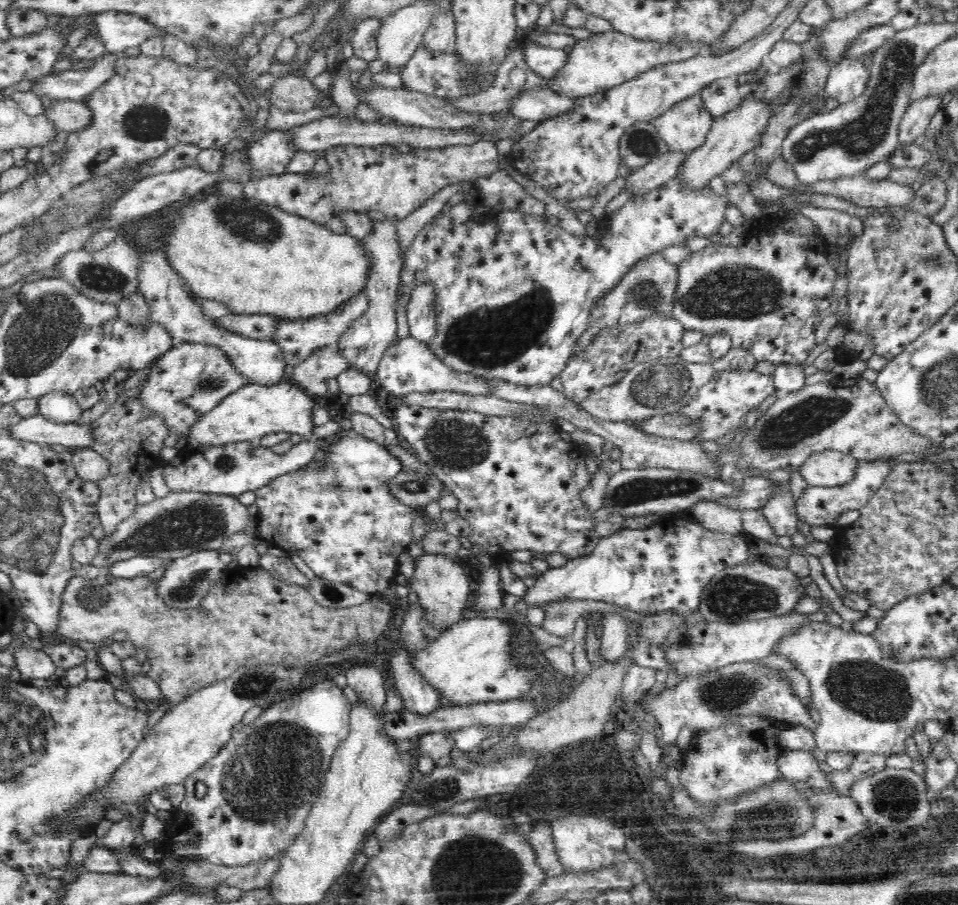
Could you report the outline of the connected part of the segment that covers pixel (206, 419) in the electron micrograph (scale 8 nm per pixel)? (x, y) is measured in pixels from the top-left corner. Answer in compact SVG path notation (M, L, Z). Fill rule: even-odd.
M290 379L272 387L248 383L223 399L214 410L206 412L190 426L185 434L189 445L202 447L224 446L234 442L255 442L261 436L273 432L294 432L302 436L302 441L310 441L313 438L313 398Z

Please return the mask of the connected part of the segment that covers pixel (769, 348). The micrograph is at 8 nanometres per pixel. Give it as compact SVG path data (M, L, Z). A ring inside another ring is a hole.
M790 212L776 214L761 214L754 222L744 226L746 234L738 238L738 242L713 242L706 248L693 252L684 258L677 267L675 278L675 291L671 298L671 315L683 326L683 330L698 330L703 335L714 337L714 334L724 333L732 340L732 349L748 350L758 362L772 362L776 367L781 365L802 365L813 351L817 343L815 341L816 329L824 316L832 315L836 310L836 304L832 300L834 282L837 272L832 268L826 257L830 254L833 241L823 237L818 230L802 230L802 226L790 226Z

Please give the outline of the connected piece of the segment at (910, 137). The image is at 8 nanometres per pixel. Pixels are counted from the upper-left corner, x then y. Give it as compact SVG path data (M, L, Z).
M928 96L910 103L903 112L898 125L898 141L901 147L913 144L918 136L926 134L932 116L942 109L942 98Z

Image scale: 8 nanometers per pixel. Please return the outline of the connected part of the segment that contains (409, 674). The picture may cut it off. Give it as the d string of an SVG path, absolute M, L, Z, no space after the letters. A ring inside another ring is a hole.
M400 647L390 660L394 687L401 694L406 710L420 716L430 716L442 708L440 696L415 670L411 670L408 653Z

